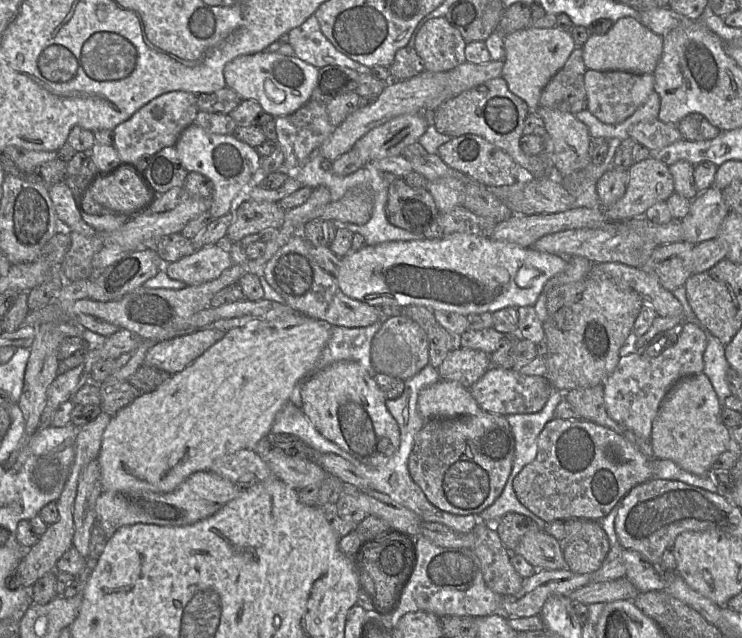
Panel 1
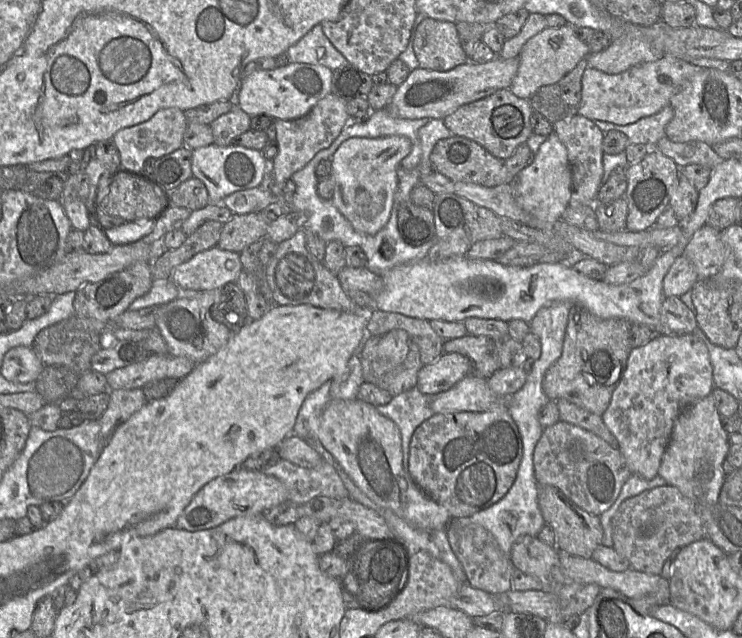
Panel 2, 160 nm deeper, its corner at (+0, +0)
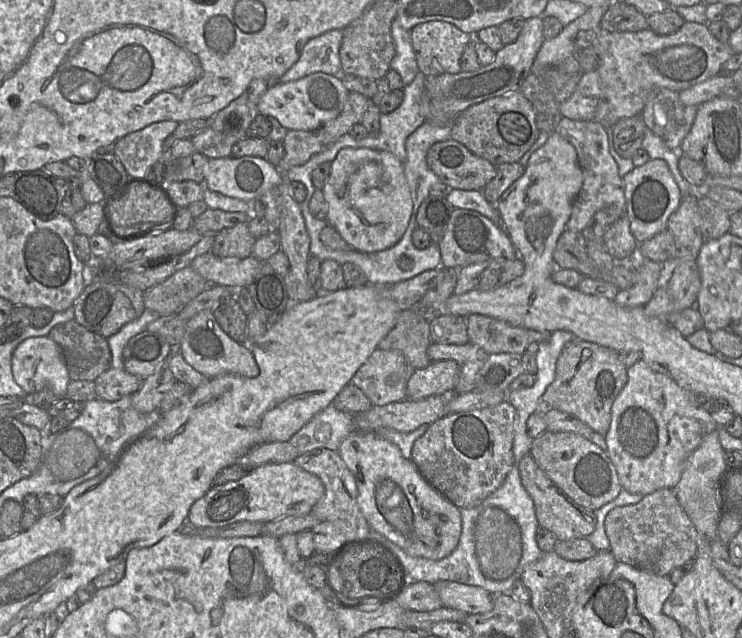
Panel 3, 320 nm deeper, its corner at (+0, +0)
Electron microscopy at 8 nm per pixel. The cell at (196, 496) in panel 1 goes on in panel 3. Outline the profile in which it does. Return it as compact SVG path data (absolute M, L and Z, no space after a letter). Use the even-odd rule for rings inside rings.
M294 462L268 463L239 480L214 484L190 507L187 520L197 527L224 527L242 521L264 524L284 516L305 516L324 492L321 479Z

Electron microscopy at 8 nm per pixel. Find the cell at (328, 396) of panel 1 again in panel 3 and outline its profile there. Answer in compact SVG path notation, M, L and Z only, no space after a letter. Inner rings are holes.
M353 431L337 451L356 479L358 506L371 529L384 536L414 557L439 560L457 546L461 533L461 512L458 507L435 490L410 459L405 459L395 444L377 432Z

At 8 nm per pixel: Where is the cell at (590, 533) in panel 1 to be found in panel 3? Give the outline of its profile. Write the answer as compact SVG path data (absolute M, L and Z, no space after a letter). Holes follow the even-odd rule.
M530 454L520 459L518 470L521 483L533 501L536 519L540 528L550 531L557 541L586 538L594 531L596 525L595 513L576 504L564 494L544 475Z

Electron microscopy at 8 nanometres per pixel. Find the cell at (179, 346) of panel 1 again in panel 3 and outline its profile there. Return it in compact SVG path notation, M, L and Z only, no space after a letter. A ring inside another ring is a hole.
M110 367L94 381L96 398L108 402L120 400L126 395L135 393L143 381L144 379L125 370Z

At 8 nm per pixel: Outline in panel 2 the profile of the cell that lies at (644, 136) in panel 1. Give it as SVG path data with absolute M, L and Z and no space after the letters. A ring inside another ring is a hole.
M663 137L657 142L655 148L672 159L679 169L691 164L713 169L724 160L710 145L698 141L674 143L667 137Z

